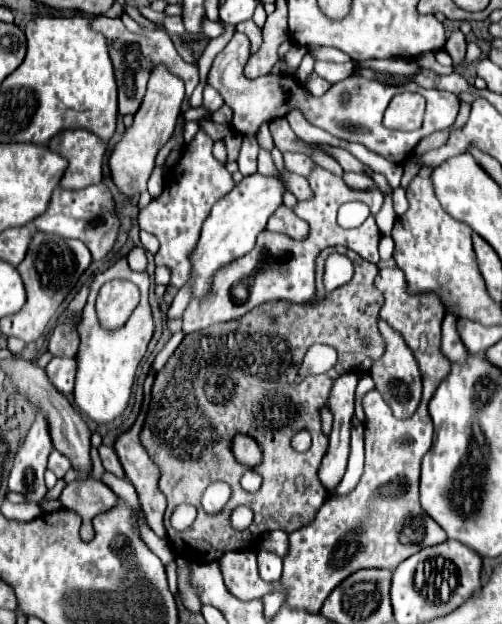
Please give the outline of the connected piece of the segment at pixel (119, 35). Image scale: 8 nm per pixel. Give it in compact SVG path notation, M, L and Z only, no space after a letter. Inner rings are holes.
M97 17L93 21L93 29L105 33L105 37L111 43L109 53L111 53L111 61L113 61L113 67L115 67L117 87L119 87L119 113L121 115L135 115L137 113L137 109L139 109L139 105L143 101L145 89L147 89L147 81L149 81L149 75L151 75L151 69L153 69L153 65L161 63L165 57L168 57L168 61L170 61L171 72L183 79L187 97L191 97L195 87L199 85L197 63L187 63L179 57L175 47L173 47L173 42L169 39L169 35L165 33L161 23L157 23L153 31L145 29L143 35L135 35L135 33L127 31L127 27L123 25L121 19ZM159 53L167 53L167 55L159 57Z

